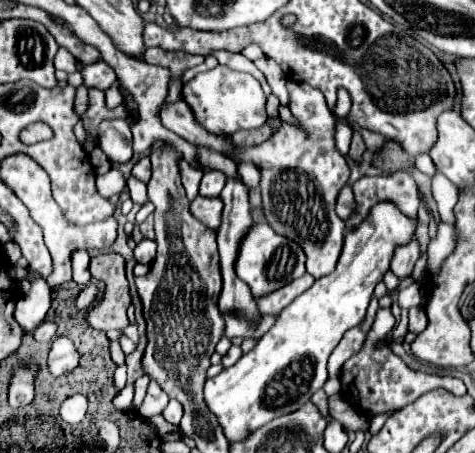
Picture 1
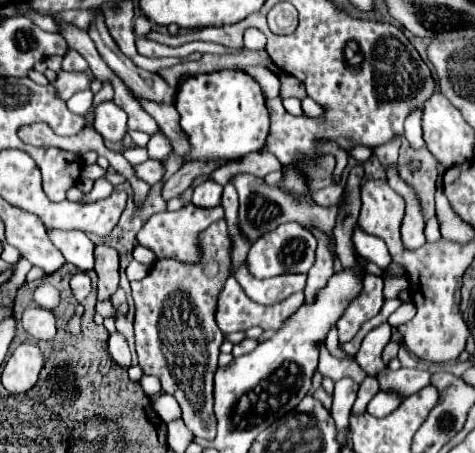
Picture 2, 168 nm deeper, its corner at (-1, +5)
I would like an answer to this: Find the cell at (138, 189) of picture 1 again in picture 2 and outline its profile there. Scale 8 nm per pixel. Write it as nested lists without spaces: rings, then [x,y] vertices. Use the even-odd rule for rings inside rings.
[[[140,147],[126,149],[122,155],[128,159],[128,163],[130,163],[130,165],[140,165],[140,163],[144,163],[144,161],[148,159],[148,155],[146,155],[146,149],[140,149]]]

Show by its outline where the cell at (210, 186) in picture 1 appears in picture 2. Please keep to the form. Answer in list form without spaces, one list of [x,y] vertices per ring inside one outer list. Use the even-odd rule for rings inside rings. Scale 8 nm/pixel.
[[[206,179],[194,189],[192,203],[198,207],[216,207],[220,203],[220,195],[222,195],[222,185],[216,183],[214,179]]]

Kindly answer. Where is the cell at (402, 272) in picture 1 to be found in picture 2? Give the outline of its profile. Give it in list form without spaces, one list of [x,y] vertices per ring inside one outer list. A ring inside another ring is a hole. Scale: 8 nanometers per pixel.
[[[390,166],[386,169],[388,183],[394,191],[398,191],[406,199],[406,215],[402,221],[402,243],[406,249],[418,249],[426,243],[424,239],[424,219],[422,219],[422,209],[420,201],[410,185],[406,185],[397,174],[397,167]]]

